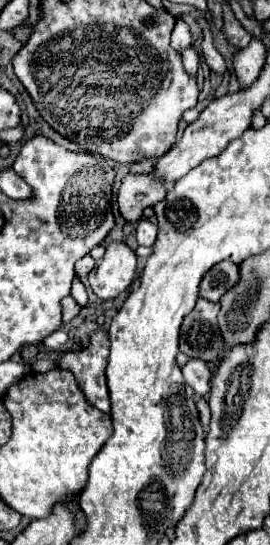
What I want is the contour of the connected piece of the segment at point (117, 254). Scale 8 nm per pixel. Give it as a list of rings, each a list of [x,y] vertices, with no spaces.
[[[111,242],[99,266],[89,272],[89,284],[97,298],[113,300],[129,288],[135,278],[137,256],[125,242]]]

